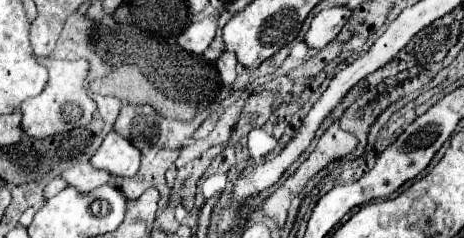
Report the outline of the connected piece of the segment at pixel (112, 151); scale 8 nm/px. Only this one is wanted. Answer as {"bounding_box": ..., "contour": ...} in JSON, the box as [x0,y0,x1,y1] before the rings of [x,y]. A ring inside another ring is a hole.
{"bounding_box":[91,131,141,177],"contour":[[[111,131],[99,151],[91,157],[91,165],[105,169],[117,177],[133,177],[139,171],[141,153],[127,139]]]}

